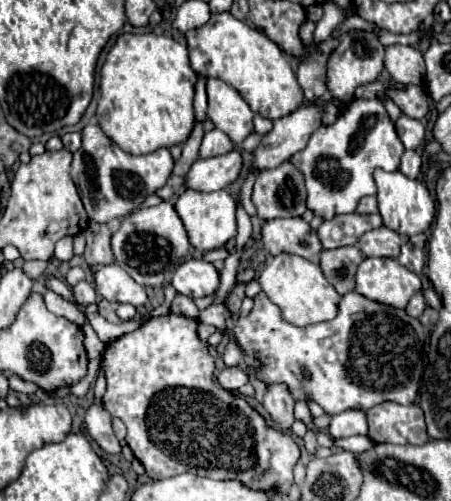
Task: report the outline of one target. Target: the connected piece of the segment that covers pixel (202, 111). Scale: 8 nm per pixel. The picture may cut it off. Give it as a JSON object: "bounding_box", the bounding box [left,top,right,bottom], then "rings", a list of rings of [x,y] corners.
{"bounding_box":[194,81,206,121],"rings":[[[204,81],[196,83],[196,97],[194,97],[194,111],[196,111],[196,121],[206,119],[206,91],[204,91]]]}

